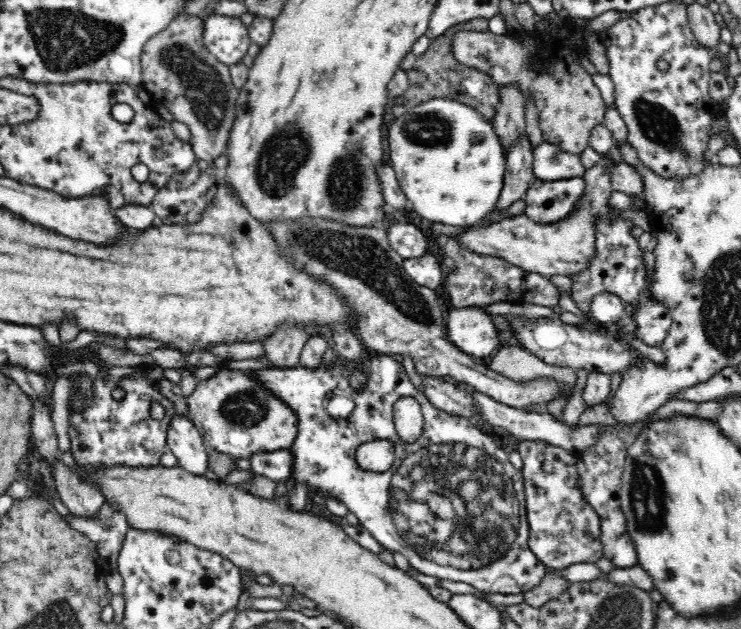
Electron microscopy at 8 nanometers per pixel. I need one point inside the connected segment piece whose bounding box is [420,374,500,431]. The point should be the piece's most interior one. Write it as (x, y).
(456, 401)

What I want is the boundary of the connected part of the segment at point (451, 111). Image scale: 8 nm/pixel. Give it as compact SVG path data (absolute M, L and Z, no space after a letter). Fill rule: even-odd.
M434 97L430 100L420 103L418 106L409 107L403 115L396 116L393 124L388 128L388 144L389 144L389 158L392 168L396 170L396 176L400 181L400 188L404 190L406 198L412 202L410 206L423 218L424 224L429 222L440 222L440 224L448 224L448 226L472 227L482 218L489 216L498 206L500 202L500 194L504 190L504 174L506 174L506 156L507 152L502 145L500 135L496 133L492 120L484 117L482 111L476 107L466 105L466 103L458 102L454 99L447 99L446 97Z

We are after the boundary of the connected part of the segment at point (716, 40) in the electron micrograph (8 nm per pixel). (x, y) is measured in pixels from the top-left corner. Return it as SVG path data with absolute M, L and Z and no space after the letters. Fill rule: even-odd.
M694 2L688 6L688 21L698 42L714 50L720 44L720 26L714 13L704 5Z

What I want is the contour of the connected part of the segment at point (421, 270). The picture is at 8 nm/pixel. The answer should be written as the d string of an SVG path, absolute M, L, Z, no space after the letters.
M432 251L420 258L404 259L404 269L418 284L434 290L444 284L447 275L441 260Z

